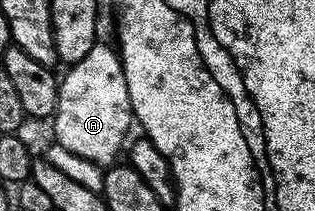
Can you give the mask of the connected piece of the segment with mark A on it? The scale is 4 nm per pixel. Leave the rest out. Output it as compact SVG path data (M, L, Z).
M97 41L82 61L65 70L68 72L59 80L58 105L50 123L58 146L70 149L70 153L78 153L78 157L86 157L86 161L96 163L102 169L113 166L119 155L121 158L129 138L128 130L134 127L130 89L126 89L120 52L109 43Z

